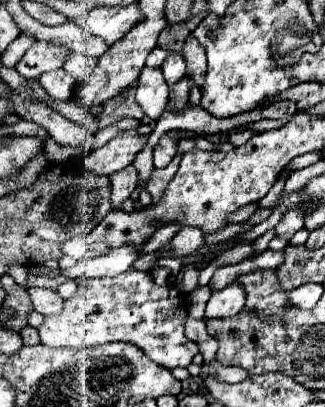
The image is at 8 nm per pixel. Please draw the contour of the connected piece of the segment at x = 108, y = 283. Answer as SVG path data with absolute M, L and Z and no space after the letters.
M128 270L122 272L114 278L78 278L78 292L64 302L64 308L60 314L48 316L42 326L38 328L40 332L40 344L50 346L50 348L94 348L100 344L108 342L128 342L138 346L150 360L156 364L172 370L172 368L186 368L192 364L192 358L198 354L198 344L190 342L184 336L184 320L188 316L186 312L186 300L184 296L178 294L174 284L168 286L158 286L150 272L138 272L138 270Z

